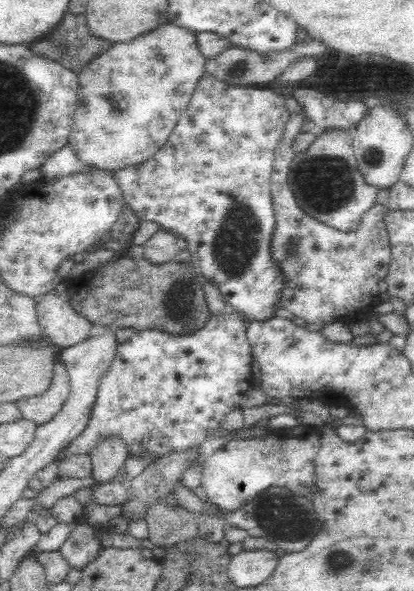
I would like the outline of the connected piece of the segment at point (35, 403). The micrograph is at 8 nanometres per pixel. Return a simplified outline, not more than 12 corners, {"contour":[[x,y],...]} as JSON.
{"contour":[[58,360],[47,392],[16,402],[23,418],[49,422],[70,394],[70,376]]}

